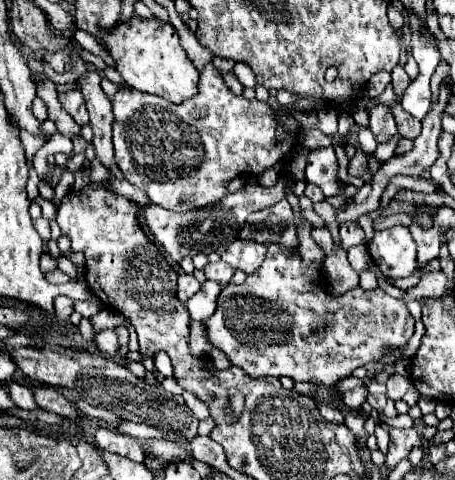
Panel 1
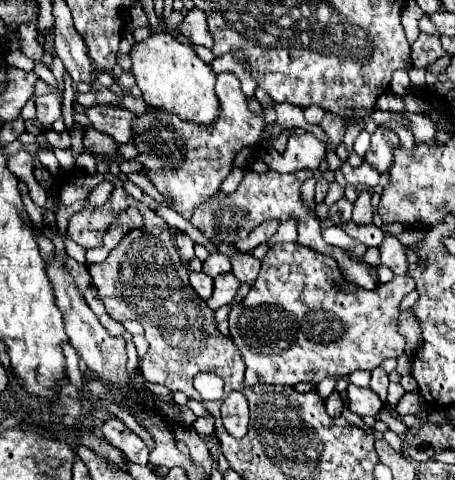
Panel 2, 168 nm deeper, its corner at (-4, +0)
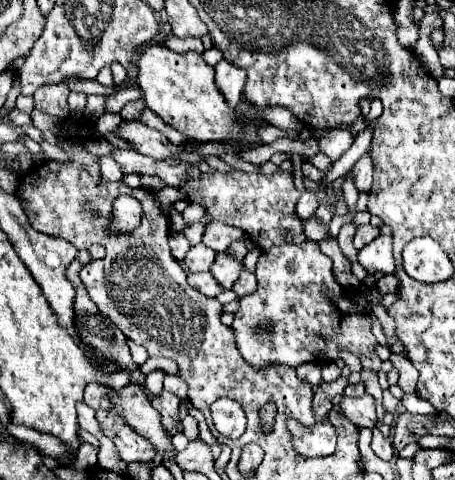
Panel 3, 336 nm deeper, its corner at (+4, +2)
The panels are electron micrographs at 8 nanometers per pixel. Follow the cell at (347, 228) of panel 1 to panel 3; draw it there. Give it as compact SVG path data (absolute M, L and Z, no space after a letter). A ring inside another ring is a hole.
M364 224L364 226L358 226L358 230L356 230L356 236L354 236L354 246L356 246L356 250L360 250L360 248L364 248L366 244L370 244L376 236L378 236L380 232L378 232L378 228L374 228L372 224Z

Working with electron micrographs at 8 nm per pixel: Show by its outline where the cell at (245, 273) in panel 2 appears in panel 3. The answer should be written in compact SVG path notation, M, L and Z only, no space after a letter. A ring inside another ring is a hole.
M242 268L238 282L232 286L232 290L242 298L246 294L250 294L252 290L256 290L256 276L252 272L248 272L246 268Z

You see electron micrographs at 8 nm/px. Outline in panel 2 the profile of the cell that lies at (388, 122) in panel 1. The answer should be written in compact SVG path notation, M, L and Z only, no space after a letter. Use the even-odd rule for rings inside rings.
M380 126L372 134L372 144L370 144L370 150L366 152L364 160L370 166L374 166L378 170L378 174L384 174L392 164L392 154L394 154L398 144L400 144L398 136L392 130L386 130Z

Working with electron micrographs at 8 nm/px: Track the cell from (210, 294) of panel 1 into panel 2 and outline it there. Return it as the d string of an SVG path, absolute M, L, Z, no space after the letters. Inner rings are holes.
M226 272L226 274L220 274L214 278L214 294L212 298L208 298L206 302L218 310L220 306L226 306L226 304L232 304L234 302L234 296L240 288L240 280L232 274L232 272Z

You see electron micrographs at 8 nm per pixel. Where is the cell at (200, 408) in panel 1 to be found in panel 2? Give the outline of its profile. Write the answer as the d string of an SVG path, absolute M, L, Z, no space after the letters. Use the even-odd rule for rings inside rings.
M212 416L198 418L198 420L194 422L194 430L196 430L200 436L212 436L212 434L214 434L214 418L212 418Z

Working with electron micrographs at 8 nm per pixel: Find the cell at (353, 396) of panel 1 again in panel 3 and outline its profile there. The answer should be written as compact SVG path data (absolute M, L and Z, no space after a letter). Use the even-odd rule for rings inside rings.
M370 394L358 396L358 398L350 398L350 396L342 396L340 400L340 408L344 412L344 416L354 422L360 428L374 428L376 426L376 408L374 408L374 398Z

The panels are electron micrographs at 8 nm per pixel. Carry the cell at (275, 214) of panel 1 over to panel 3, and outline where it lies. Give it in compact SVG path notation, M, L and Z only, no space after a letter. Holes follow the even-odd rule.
M210 222L206 224L204 232L204 244L214 248L216 252L224 252L232 242L246 242L248 236L242 230L236 230L234 226L220 224L220 222Z

